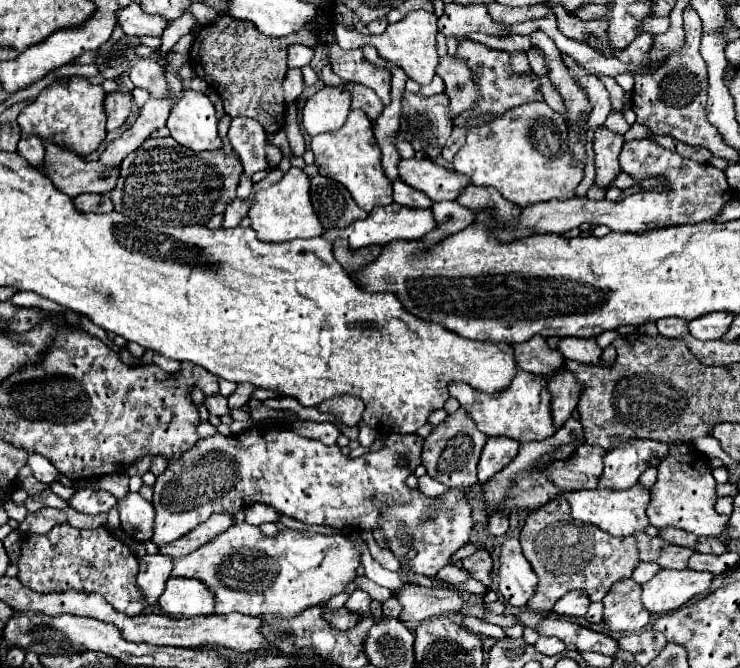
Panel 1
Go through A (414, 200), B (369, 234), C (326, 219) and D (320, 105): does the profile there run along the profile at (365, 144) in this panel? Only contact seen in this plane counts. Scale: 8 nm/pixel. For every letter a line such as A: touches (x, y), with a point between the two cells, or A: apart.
A: touches (392, 191)
B: touches (379, 205)
C: touches (346, 189)
D: touches (335, 129)

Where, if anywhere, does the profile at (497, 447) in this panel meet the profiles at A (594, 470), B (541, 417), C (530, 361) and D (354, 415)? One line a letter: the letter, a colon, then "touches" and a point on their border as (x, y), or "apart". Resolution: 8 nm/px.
A: apart
B: touches (505, 437)
C: apart
D: apart

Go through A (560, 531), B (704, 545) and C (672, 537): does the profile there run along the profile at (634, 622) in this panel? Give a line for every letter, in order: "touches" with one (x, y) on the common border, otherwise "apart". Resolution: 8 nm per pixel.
A: touches (613, 583)
B: apart
C: apart

